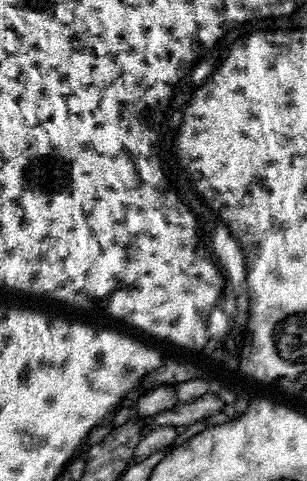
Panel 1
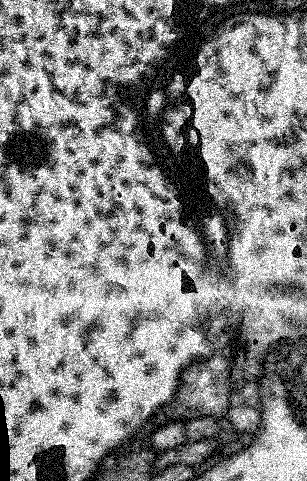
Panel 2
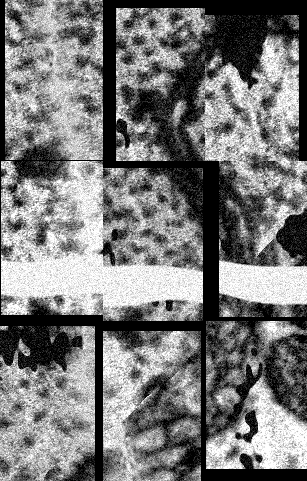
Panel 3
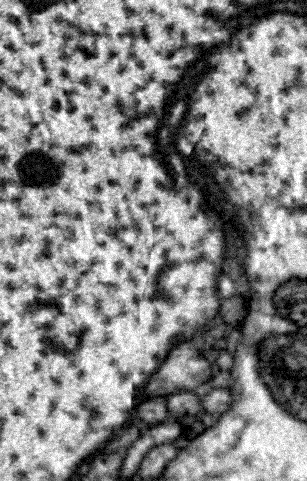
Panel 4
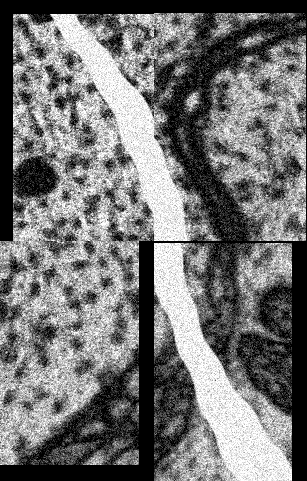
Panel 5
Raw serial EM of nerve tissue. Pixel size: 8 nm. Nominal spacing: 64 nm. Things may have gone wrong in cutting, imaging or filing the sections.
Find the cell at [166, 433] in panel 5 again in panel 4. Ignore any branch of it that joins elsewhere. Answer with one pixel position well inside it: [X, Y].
[219, 401]

